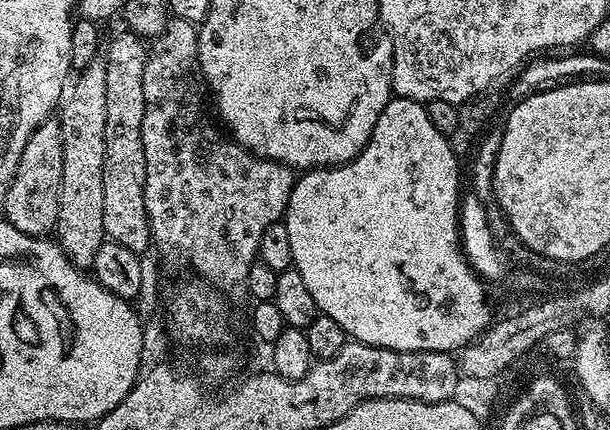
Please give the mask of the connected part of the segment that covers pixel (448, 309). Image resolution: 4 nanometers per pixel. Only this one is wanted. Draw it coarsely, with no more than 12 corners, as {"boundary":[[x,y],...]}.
{"boundary":[[394,96],[305,171],[293,269],[353,341],[491,325],[454,247],[451,139]]}

